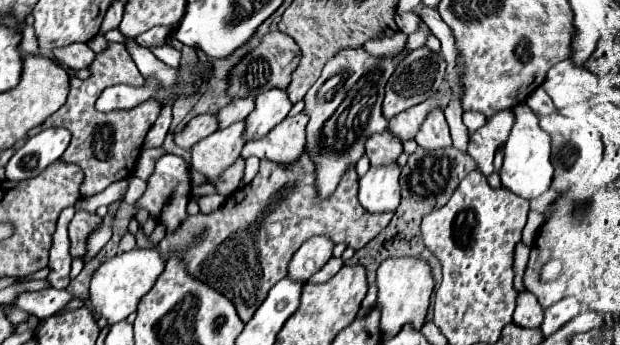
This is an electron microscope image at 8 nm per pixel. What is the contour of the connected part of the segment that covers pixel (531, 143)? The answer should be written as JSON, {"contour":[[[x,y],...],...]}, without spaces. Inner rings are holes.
{"contour":[[[527,104],[515,106],[513,112],[515,112],[515,124],[505,142],[505,158],[503,158],[503,166],[499,170],[501,186],[525,200],[533,200],[533,198],[541,196],[543,192],[547,192],[551,186],[551,178],[553,178],[553,166],[549,160],[551,140],[549,140],[549,134],[539,128],[539,124],[537,124],[539,118]]]}

